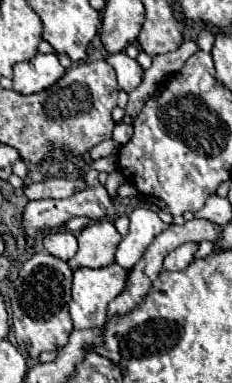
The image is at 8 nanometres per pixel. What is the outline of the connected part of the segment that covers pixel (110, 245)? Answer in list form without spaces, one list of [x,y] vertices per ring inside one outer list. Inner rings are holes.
[[[101,219],[97,223],[87,225],[79,233],[77,241],[79,241],[79,251],[71,261],[67,261],[69,267],[73,271],[79,267],[97,269],[97,267],[107,267],[115,261],[115,249],[121,241],[121,235],[109,219]]]

